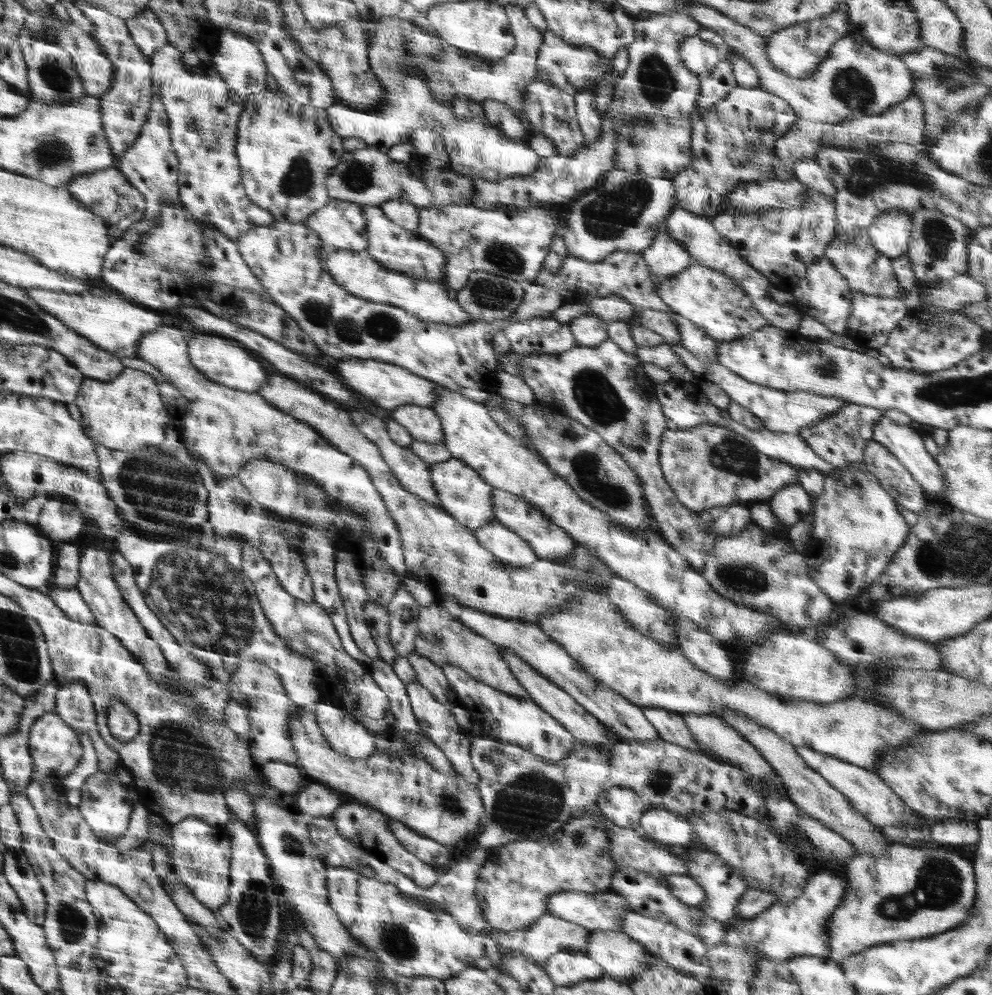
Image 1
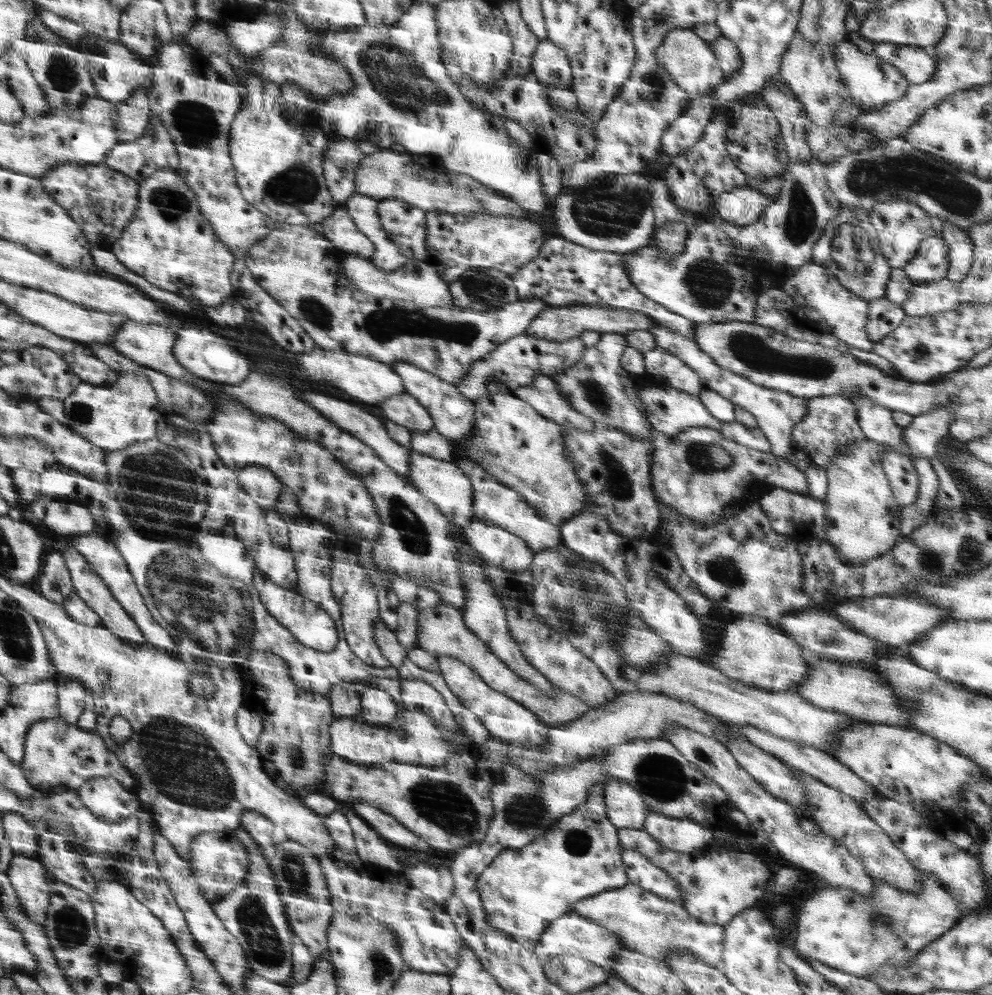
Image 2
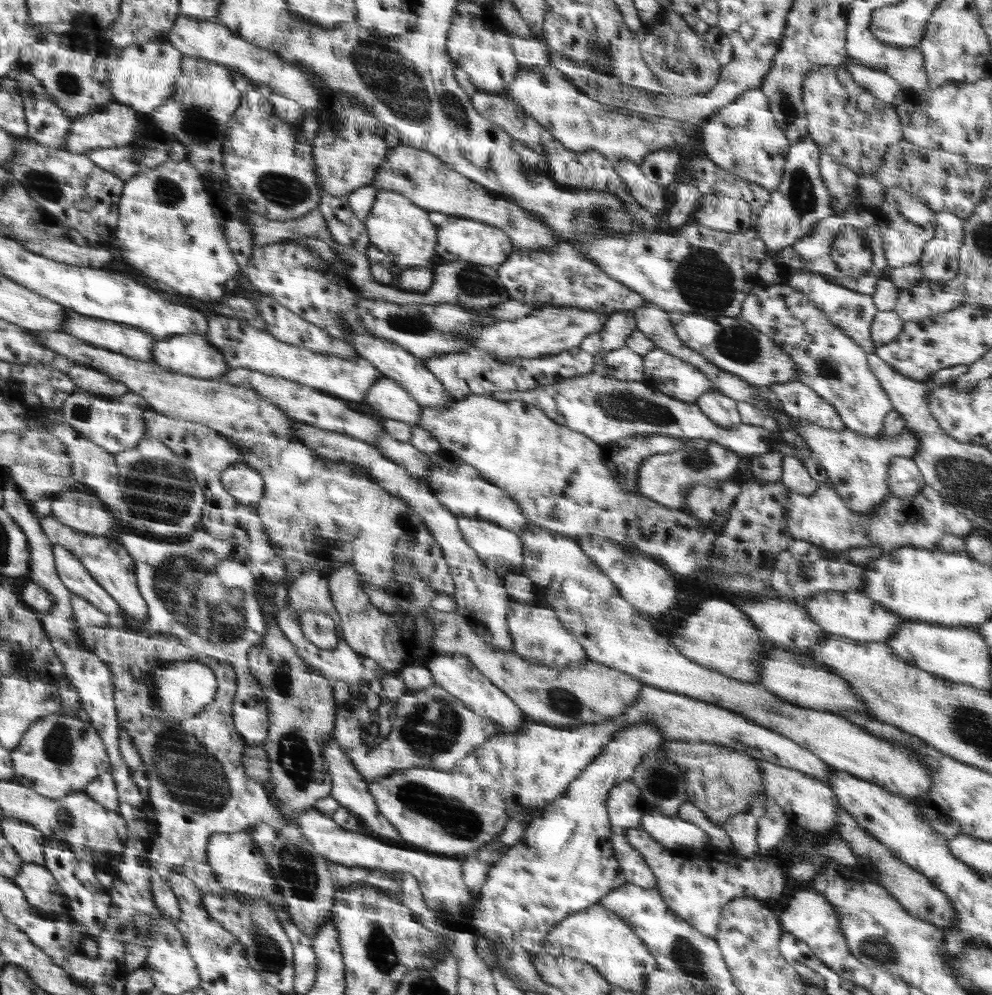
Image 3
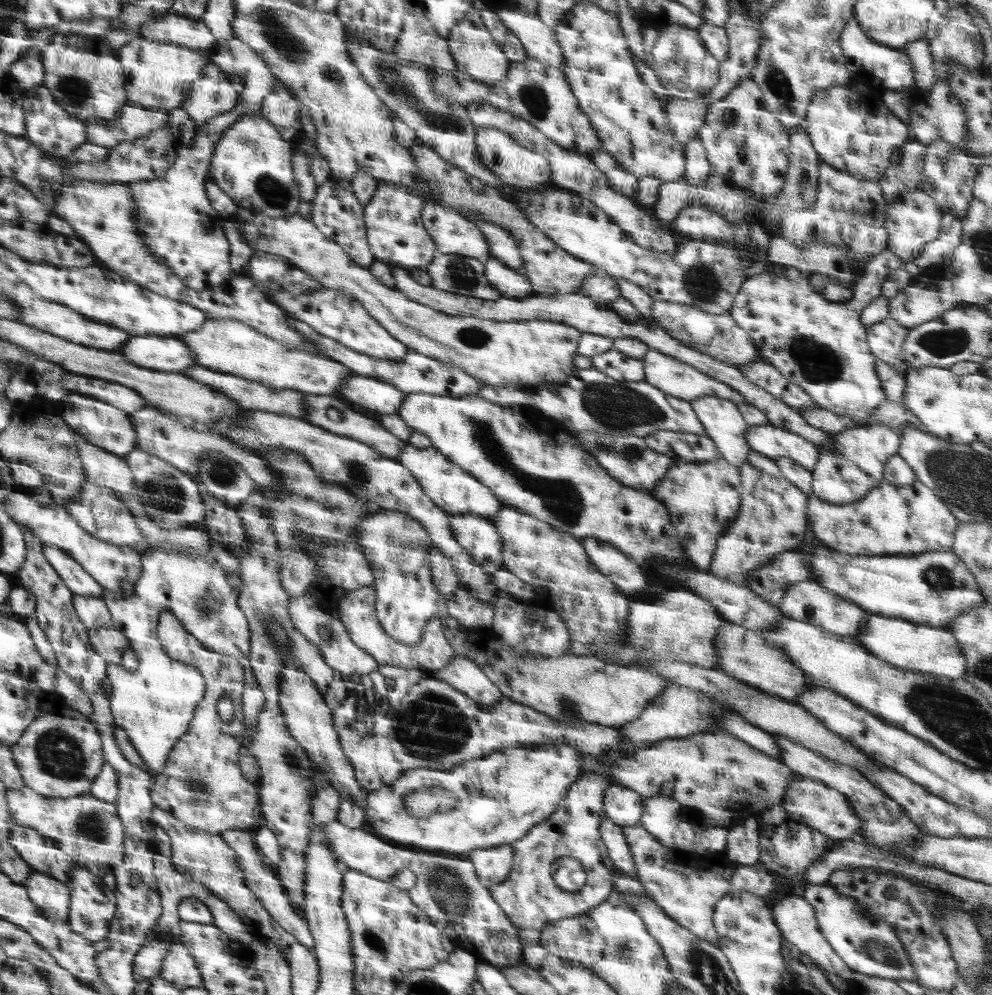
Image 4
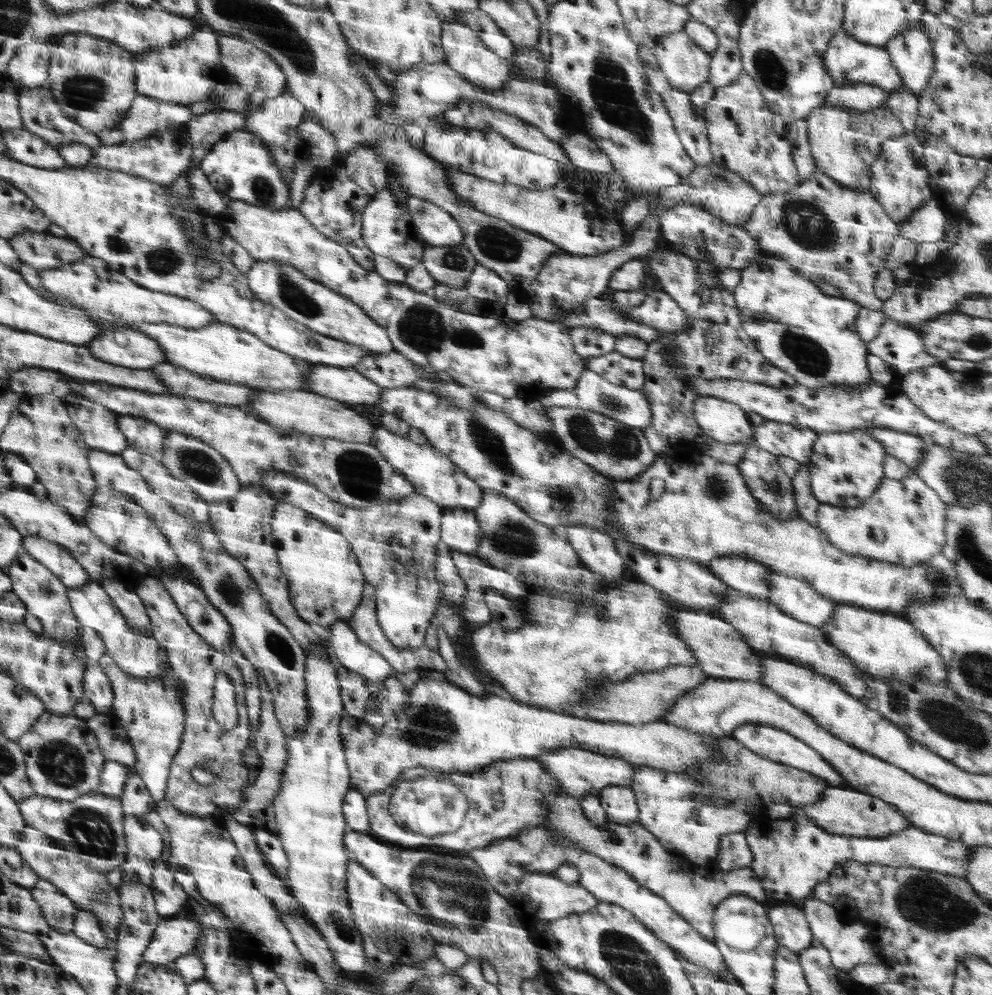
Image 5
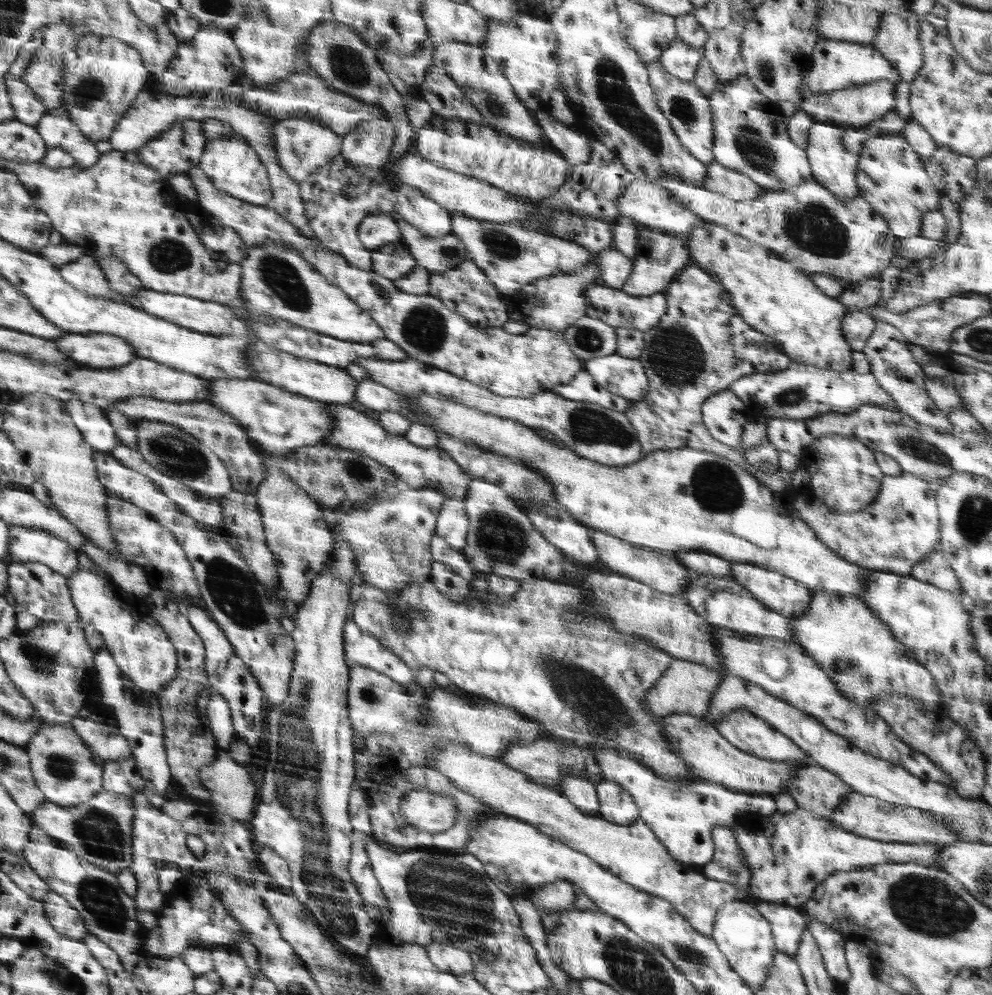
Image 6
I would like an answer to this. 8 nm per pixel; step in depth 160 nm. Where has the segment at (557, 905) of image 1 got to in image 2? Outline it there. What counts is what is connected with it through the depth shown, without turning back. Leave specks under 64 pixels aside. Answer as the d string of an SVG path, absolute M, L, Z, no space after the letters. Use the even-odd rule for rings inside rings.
M628 882L618 889L583 898L573 904L571 912L581 914L592 922L614 931L626 946L636 952L664 961L675 950L689 950L710 967L721 967L724 927L710 922L700 922L686 912L682 901L671 901L652 894L640 885Z

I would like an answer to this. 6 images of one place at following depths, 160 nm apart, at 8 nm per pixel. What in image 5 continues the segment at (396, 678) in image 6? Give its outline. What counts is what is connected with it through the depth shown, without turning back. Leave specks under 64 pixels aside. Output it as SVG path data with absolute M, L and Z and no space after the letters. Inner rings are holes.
M347 620L337 621L328 629L330 638L322 639L322 644L333 651L342 666L361 674L379 688L384 686L385 678L397 676L397 670L377 650L358 639Z

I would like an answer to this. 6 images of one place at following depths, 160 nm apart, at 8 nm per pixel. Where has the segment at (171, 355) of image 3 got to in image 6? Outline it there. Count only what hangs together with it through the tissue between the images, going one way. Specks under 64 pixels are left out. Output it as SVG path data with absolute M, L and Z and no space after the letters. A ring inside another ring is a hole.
M66 333L66 336L52 340L61 350L66 350L70 358L94 368L128 365L138 358L136 346L114 334Z

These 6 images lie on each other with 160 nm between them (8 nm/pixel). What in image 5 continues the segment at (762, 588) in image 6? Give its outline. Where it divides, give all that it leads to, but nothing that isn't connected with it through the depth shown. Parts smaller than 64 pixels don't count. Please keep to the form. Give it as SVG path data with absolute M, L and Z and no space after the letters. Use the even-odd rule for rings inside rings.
M777 572L770 573L767 581L767 600L784 614L818 628L830 622L837 602L818 594L811 584Z

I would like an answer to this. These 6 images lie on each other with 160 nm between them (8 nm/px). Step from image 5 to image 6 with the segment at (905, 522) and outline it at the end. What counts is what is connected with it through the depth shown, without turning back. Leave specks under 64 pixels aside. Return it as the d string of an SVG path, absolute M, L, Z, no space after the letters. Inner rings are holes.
M902 471L898 476L882 479L877 499L859 512L830 511L811 493L787 497L787 508L798 510L798 516L814 531L828 549L864 570L886 571L908 575L936 550L940 537L940 522L936 494L929 481Z

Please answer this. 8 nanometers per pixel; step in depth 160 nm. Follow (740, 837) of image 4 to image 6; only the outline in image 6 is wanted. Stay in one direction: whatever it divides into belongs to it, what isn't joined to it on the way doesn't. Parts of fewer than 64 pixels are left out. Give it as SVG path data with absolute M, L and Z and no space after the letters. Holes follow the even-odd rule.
M714 826L711 837L715 851L712 860L699 868L703 875L720 882L728 882L738 890L747 890L751 871L731 829Z

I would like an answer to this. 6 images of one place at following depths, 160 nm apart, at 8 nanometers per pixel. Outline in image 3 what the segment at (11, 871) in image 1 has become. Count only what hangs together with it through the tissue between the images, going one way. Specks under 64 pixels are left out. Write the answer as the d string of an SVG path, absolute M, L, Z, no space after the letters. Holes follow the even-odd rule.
M24 862L21 868L13 882L22 886L26 898L30 898L29 905L34 912L38 912L38 916L42 914L45 919L58 920L64 917L70 910L69 899L57 879L53 878L52 871L34 862Z

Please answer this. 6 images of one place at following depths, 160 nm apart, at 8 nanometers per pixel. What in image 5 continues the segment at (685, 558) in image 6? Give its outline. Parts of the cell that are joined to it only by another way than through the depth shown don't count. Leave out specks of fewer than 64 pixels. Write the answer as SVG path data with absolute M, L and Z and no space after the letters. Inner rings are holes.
M727 555L708 562L706 568L728 587L739 590L742 594L762 600L767 600L769 596L767 578L773 570L758 562Z

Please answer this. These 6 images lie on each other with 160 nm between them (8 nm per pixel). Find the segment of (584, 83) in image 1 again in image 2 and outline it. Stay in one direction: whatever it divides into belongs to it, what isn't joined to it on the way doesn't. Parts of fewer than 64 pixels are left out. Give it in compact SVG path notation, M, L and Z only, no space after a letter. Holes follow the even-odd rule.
M547 39L541 40L532 60L531 74L544 86L571 88L573 67L566 51Z

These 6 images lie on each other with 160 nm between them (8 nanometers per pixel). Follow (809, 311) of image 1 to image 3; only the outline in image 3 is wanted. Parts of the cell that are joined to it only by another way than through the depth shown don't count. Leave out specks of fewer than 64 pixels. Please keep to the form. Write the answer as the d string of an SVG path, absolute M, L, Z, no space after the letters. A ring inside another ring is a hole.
M800 269L789 275L788 286L798 292L802 292L810 302L813 302L829 318L829 321L839 329L842 329L850 338L867 353L874 353L875 346L871 339L870 327L878 312L873 303L872 296L860 294L854 290L846 289L830 282L821 274Z

